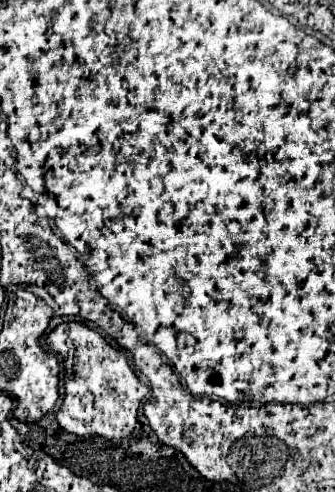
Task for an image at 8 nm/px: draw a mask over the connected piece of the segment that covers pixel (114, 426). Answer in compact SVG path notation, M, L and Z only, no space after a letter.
M79 322L57 326L49 334L49 348L65 360L65 400L57 412L59 426L77 436L97 435L103 438L125 438L137 425L137 410L149 388L137 378L127 356L109 346L99 332Z

